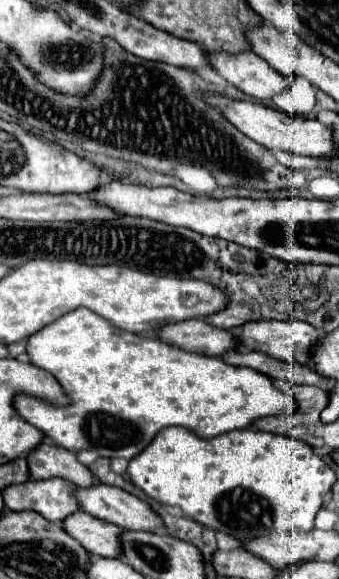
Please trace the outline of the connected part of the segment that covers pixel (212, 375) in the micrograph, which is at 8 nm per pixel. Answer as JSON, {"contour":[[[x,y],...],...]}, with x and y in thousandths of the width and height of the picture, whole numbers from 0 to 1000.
{"contour":[[[224,534],[201,544],[147,558],[118,575],[83,585],[83,613],[88,623],[153,644],[171,661],[189,668],[195,682],[212,689],[201,703],[153,703],[130,693],[106,693],[77,682],[47,686],[47,710],[83,731],[130,744],[165,769],[242,779],[277,775],[295,789],[360,789],[389,793],[419,782],[472,741],[537,734],[566,741],[596,755],[637,755],[690,741],[726,741],[767,720],[867,713],[873,689],[838,675],[826,675],[802,655],[767,648],[755,641],[732,641],[732,634],[684,634],[661,627],[649,617],[602,617],[578,610],[555,610],[513,596],[496,596],[472,585],[442,585],[395,575],[366,575],[336,565],[324,554],[271,541],[265,534]]]}

